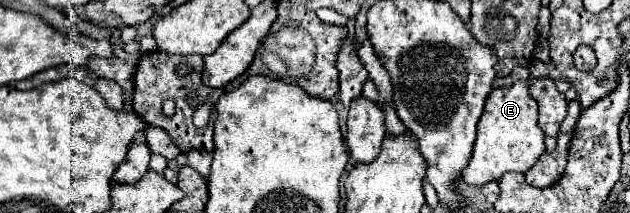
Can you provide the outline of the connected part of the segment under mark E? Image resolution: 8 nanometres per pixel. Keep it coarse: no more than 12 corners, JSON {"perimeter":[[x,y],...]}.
{"perimeter":[[528,82],[486,98],[460,182],[530,170],[544,152]]}

